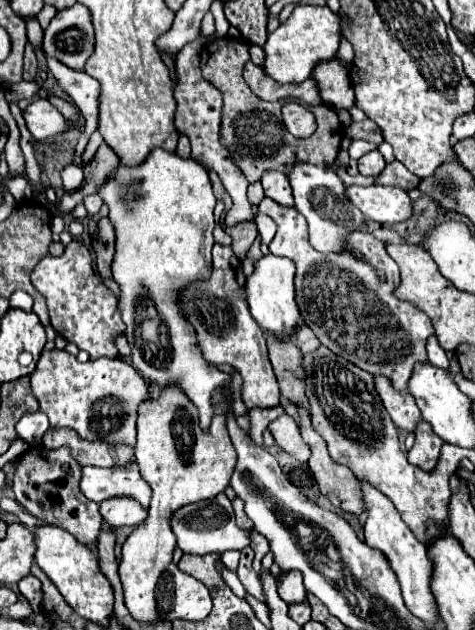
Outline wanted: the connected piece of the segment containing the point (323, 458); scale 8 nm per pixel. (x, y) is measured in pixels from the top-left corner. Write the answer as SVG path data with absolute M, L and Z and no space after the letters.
M295 406L297 412L299 412L299 430L301 430L301 436L305 440L305 444L311 448L311 458L309 458L309 468L313 472L313 478L321 490L321 494L325 494L335 508L339 510L345 510L345 512L353 512L353 514L361 514L363 512L363 502L359 498L359 484L355 482L355 476L353 472L347 468L347 466L341 466L337 464L331 456L329 456L329 450L327 450L327 444L323 442L323 438L315 432L313 424L311 424L311 418L309 418L309 412L303 408L303 406Z

